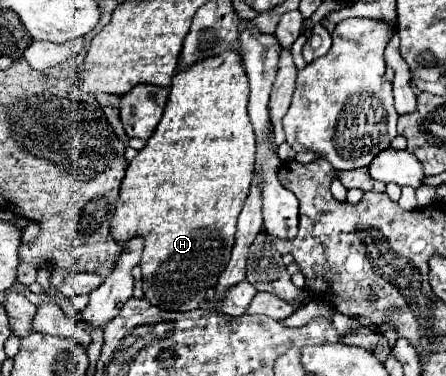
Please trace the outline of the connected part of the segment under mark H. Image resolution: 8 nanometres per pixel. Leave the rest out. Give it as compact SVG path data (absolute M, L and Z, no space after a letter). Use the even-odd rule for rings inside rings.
M229 51L229 53L221 53L209 59L201 59L189 67L179 69L173 75L173 83L171 83L171 91L169 91L169 99L167 99L167 107L163 111L163 117L157 125L157 129L153 131L153 135L147 139L147 145L137 153L137 157L127 165L125 177L121 181L121 191L119 191L119 201L117 201L117 211L113 215L111 221L111 235L115 241L119 241L119 245L125 243L127 237L133 235L141 235L145 239L145 251L141 257L141 271L143 271L143 291L145 291L145 299L149 303L153 303L159 309L165 311L191 311L197 309L199 303L205 299L207 289L217 285L217 277L221 275L221 271L227 267L229 263L229 255L231 255L231 247L235 243L235 225L237 225L237 215L241 213L241 207L249 195L249 187L253 181L253 161L255 161L255 135L253 135L253 127L249 123L247 117L247 97L249 97L249 81L245 75L245 67L241 61L241 55L237 51Z

